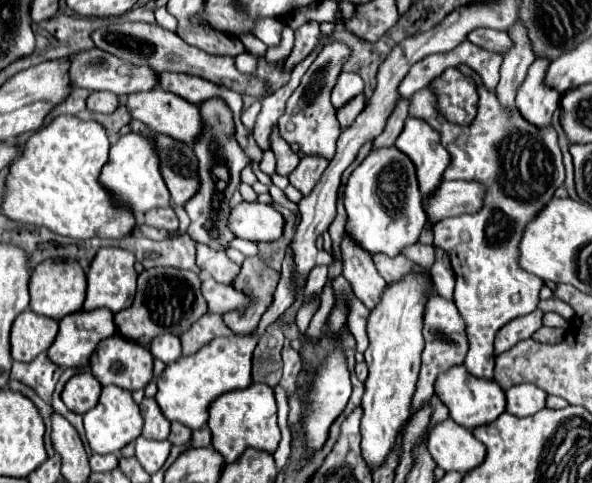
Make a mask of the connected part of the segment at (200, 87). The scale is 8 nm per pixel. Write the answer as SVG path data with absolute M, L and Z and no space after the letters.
M162 72L160 74L160 88L164 88L166 92L172 92L172 94L178 94L180 98L194 102L194 104L202 104L206 100L220 98L226 102L226 106L230 110L234 110L236 116L242 112L242 96L240 94L236 94L228 88L222 88L214 82L208 82L200 76Z

